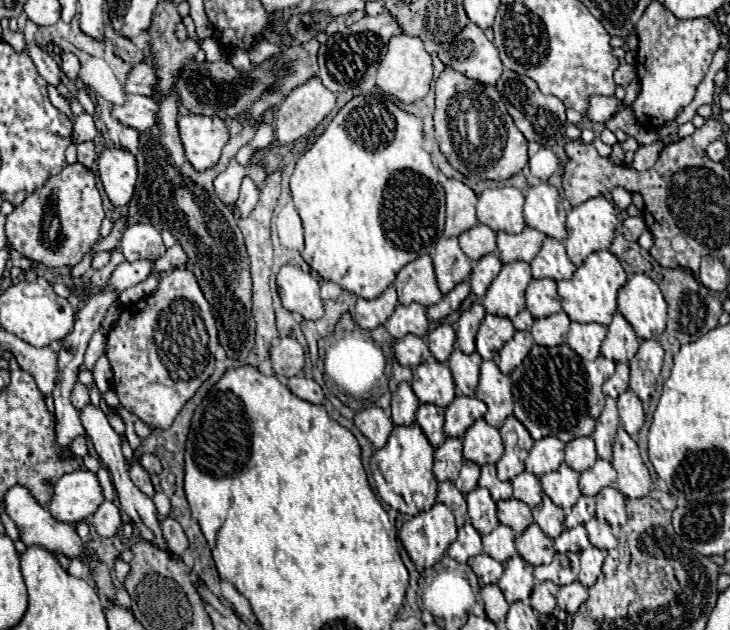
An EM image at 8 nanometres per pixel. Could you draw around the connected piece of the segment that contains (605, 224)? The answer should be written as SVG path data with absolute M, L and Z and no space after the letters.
M604 196L590 198L590 200L586 200L584 204L572 208L572 210L568 212L568 220L566 220L568 238L566 238L566 242L564 242L566 252L568 252L568 258L570 258L576 266L580 266L592 252L608 250L610 244L612 244L612 240L614 240L616 224L618 224L616 208L614 208L614 204L608 202Z

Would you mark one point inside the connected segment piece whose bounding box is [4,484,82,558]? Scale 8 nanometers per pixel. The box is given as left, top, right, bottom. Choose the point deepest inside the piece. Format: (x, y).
(38, 527)

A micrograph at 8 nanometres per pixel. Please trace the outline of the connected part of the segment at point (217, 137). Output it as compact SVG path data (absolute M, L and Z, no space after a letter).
M186 114L178 118L178 130L186 158L196 170L208 170L220 160L220 152L230 134L220 118Z

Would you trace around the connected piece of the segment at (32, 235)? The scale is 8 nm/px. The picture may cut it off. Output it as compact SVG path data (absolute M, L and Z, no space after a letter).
M76 162L52 176L40 190L30 194L20 206L14 208L12 214L8 214L8 246L48 268L76 266L100 238L102 218L104 210L96 188L96 176L86 166Z

